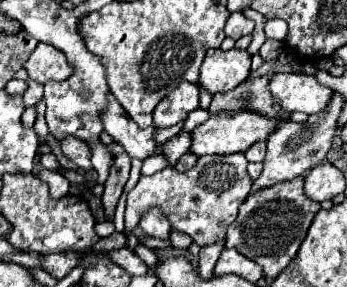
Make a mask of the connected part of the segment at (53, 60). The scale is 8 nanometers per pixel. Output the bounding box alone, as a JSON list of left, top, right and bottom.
[22,44,72,82]

